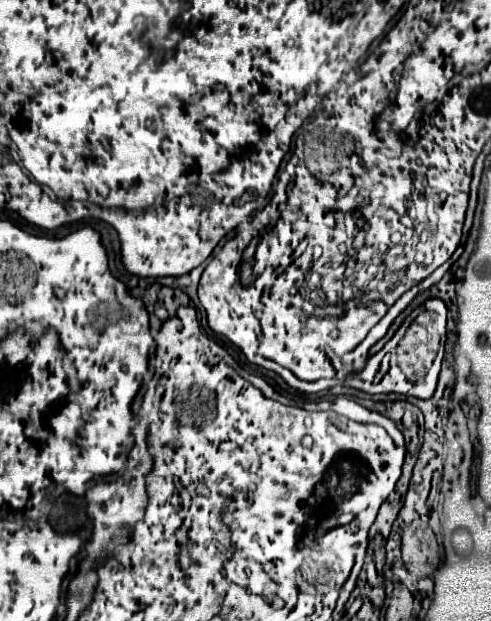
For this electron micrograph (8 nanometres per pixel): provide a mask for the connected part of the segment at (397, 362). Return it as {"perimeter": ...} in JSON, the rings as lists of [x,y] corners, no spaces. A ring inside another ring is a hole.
{"perimeter":[[[430,297],[430,299],[426,299],[426,301],[424,301],[424,303],[423,303],[423,304],[422,304],[422,305],[421,305],[421,306],[419,306],[419,307],[418,307],[418,308],[416,308],[416,309],[415,309],[415,310],[413,310],[413,311],[412,311],[412,312],[411,312],[411,313],[410,313],[410,315],[408,315],[408,316],[407,316],[407,317],[406,317],[406,318],[405,318],[405,320],[404,320],[404,322],[403,322],[403,323],[402,323],[402,325],[401,325],[401,326],[400,326],[400,327],[399,327],[399,329],[398,329],[398,330],[397,330],[397,331],[396,331],[396,333],[395,333],[395,335],[394,335],[394,336],[393,336],[393,338],[392,338],[392,339],[391,339],[391,340],[390,340],[390,341],[389,341],[389,342],[388,342],[388,343],[387,343],[387,344],[386,344],[386,345],[385,345],[385,346],[384,346],[384,347],[383,347],[383,348],[382,348],[382,349],[381,349],[381,350],[380,350],[380,351],[379,351],[379,352],[377,352],[377,353],[376,353],[376,354],[374,354],[374,355],[372,355],[372,356],[370,356],[370,355],[369,355],[369,354],[367,354],[367,353],[366,353],[366,357],[364,357],[364,379],[358,379],[358,381],[356,381],[356,377],[352,377],[352,379],[346,379],[346,381],[340,381],[340,385],[354,385],[354,389],[360,389],[360,391],[366,391],[366,393],[390,393],[390,391],[394,391],[394,393],[400,393],[400,395],[412,395],[412,397],[420,397],[420,399],[430,399],[430,397],[432,397],[432,395],[434,395],[434,391],[436,391],[436,385],[438,385],[438,375],[440,375],[440,361],[442,361],[442,359],[440,359],[440,345],[444,345],[444,343],[442,343],[442,341],[444,341],[444,339],[442,339],[442,337],[446,337],[446,315],[448,315],[448,307],[446,307],[446,305],[444,305],[444,301],[442,301],[442,299],[438,299],[438,297]],[[423,311],[424,311],[424,337],[422,337],[422,339],[420,339],[420,335],[418,335],[418,339],[416,339],[416,327],[414,327],[414,329],[408,329],[408,328],[409,328],[409,326],[410,326],[410,323],[411,323],[411,322],[412,322],[412,321],[413,321],[413,320],[414,320],[414,319],[415,319],[415,318],[416,318],[416,317],[417,317],[417,316],[418,316],[418,315],[419,315],[419,314],[420,314],[420,313],[421,313],[421,312],[423,312]],[[385,354],[386,354],[386,375],[384,375],[384,379],[382,379],[382,381],[374,381],[374,380],[375,380],[375,377],[376,377],[376,376],[377,376],[377,373],[376,373],[376,371],[378,371],[378,369],[379,369],[379,368],[380,368],[380,364],[381,364],[381,361],[382,361],[382,359],[383,359],[383,357],[384,357],[384,356],[385,356]]]}

